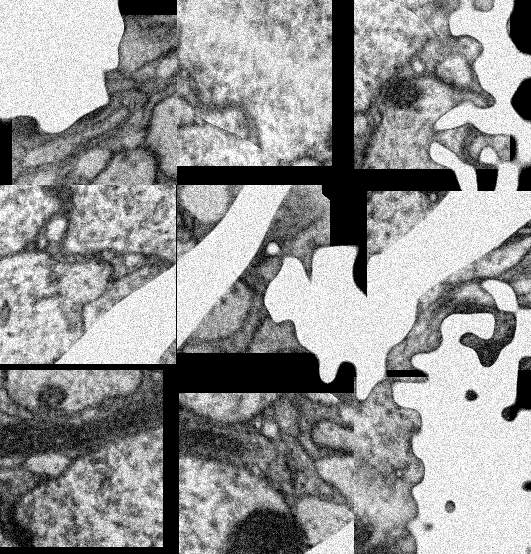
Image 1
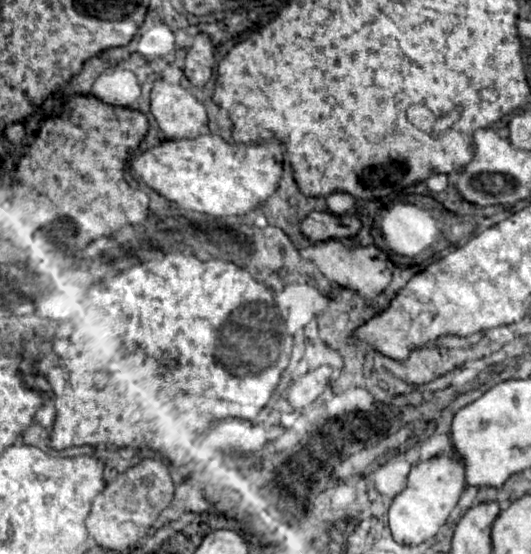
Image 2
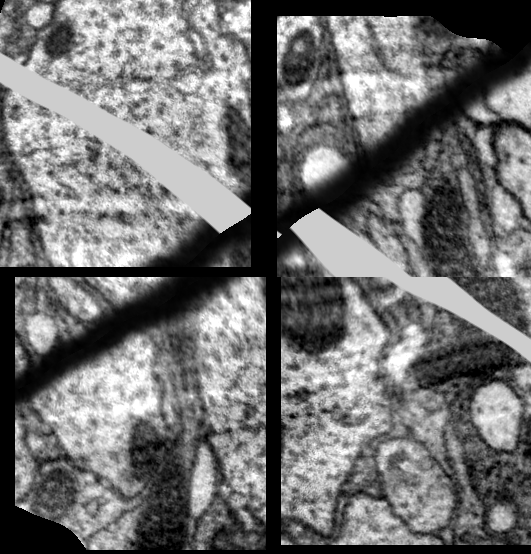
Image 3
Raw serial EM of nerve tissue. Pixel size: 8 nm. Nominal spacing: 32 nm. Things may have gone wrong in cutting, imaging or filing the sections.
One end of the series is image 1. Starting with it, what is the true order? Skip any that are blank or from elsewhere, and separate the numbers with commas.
1, 2, 3

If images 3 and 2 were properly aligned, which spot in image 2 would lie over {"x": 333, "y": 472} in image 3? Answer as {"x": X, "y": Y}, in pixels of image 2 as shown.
{"x": 110, "y": 431}

